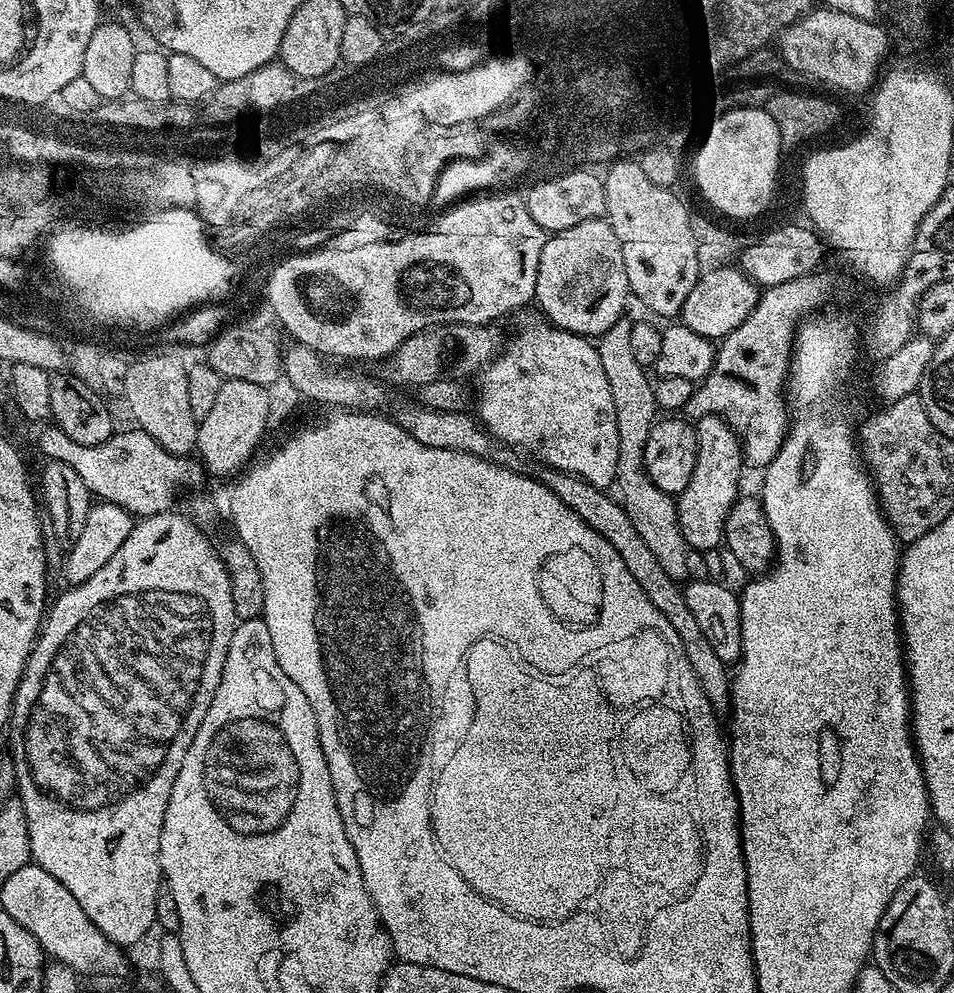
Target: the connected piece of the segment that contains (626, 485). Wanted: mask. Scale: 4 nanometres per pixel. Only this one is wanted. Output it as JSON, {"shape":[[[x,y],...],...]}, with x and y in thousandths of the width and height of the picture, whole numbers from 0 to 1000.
{"shape":[[[652,320],[644,324],[639,332],[632,334],[625,346],[627,361],[631,361],[631,373],[635,373],[635,382],[639,385],[639,397],[644,401],[644,417],[648,425],[648,469],[644,491],[650,509],[656,514],[660,526],[665,526],[665,534],[669,534],[669,539],[677,546],[686,562],[690,562],[694,574],[698,574],[704,584],[717,586],[723,580],[723,553],[719,542],[715,542],[715,530],[711,530],[708,503],[681,485],[681,477],[677,477],[675,468],[677,441],[681,441],[681,433],[688,428],[690,412],[684,380],[670,367],[662,354],[662,328],[661,321]]]}

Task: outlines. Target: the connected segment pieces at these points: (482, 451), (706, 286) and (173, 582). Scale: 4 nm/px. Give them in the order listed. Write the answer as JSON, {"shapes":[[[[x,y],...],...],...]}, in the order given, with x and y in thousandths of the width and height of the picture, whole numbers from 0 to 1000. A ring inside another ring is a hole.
{"shapes":[[[[428,403],[413,408],[411,415],[409,414],[410,422],[414,423],[417,429],[421,429],[421,433],[426,433],[431,439],[438,441],[438,445],[442,445],[442,449],[455,449],[456,451],[480,453],[488,457],[506,459],[514,461],[517,467],[522,467],[525,471],[545,473],[550,470],[548,468],[550,460],[542,452],[521,445],[512,438],[498,418],[491,418],[490,414],[460,415],[450,411],[441,411],[439,406],[432,404],[431,407]]],[[[775,269],[743,270],[735,277],[727,292],[723,292],[712,321],[720,330],[727,332],[727,336],[736,336],[736,340],[754,344],[769,332],[774,332],[778,324],[782,324],[782,320],[790,312],[794,301],[795,287]]],[[[189,514],[167,516],[160,520],[144,523],[136,534],[136,542],[132,542],[132,546],[128,546],[128,550],[124,550],[119,562],[115,562],[115,566],[111,566],[111,570],[107,570],[107,574],[103,574],[103,578],[90,582],[90,586],[74,589],[70,594],[67,594],[71,596],[65,597],[56,608],[53,605],[44,625],[44,631],[38,641],[38,647],[34,650],[34,657],[29,661],[29,670],[25,673],[21,690],[17,693],[17,702],[13,705],[13,719],[8,722],[8,732],[6,734],[6,740],[9,741],[7,756],[15,765],[17,797],[21,811],[23,811],[27,820],[27,832],[31,836],[34,865],[37,870],[44,872],[44,876],[48,876],[48,880],[57,880],[57,884],[61,884],[61,888],[65,888],[65,892],[69,892],[69,896],[73,896],[73,900],[78,900],[82,912],[86,912],[86,916],[90,916],[90,924],[94,924],[94,928],[99,928],[99,933],[103,933],[103,937],[107,937],[107,941],[111,941],[111,945],[115,945],[119,950],[127,953],[145,950],[158,935],[160,937],[164,931],[162,910],[166,908],[166,902],[170,895],[170,879],[168,877],[170,828],[174,824],[174,812],[178,808],[178,796],[182,796],[182,783],[187,783],[187,775],[191,775],[191,763],[195,763],[195,755],[199,755],[199,747],[203,747],[203,739],[208,735],[208,731],[212,731],[212,723],[216,723],[216,715],[220,715],[224,695],[229,695],[229,687],[233,683],[233,671],[237,667],[237,655],[241,655],[241,642],[245,638],[249,627],[245,618],[245,602],[243,601],[239,575],[235,569],[235,561],[227,553],[226,556],[222,553],[217,538],[210,532],[213,531],[202,524],[200,519],[193,517],[192,520]]]]}

